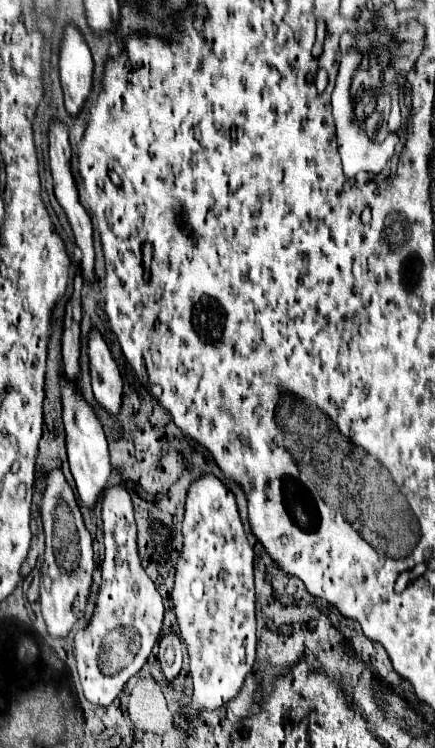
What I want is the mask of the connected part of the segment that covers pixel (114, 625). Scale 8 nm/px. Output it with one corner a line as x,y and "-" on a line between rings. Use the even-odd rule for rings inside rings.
109,487
101,499
103,509
103,537
105,537
105,561
103,581
97,595
97,609
91,623
75,633
75,659
81,677
81,685
87,701
107,707
115,699
115,677
133,669
141,669
159,637
163,623
163,599
141,567
137,551
137,525
133,517
131,497
123,489
-
137,603
137,605
127,605

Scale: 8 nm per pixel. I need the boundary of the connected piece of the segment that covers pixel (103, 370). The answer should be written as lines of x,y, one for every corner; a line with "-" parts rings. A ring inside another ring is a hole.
91,331
89,335
89,359
91,383
97,403
109,415
119,415
123,405
123,379
107,343
97,331

